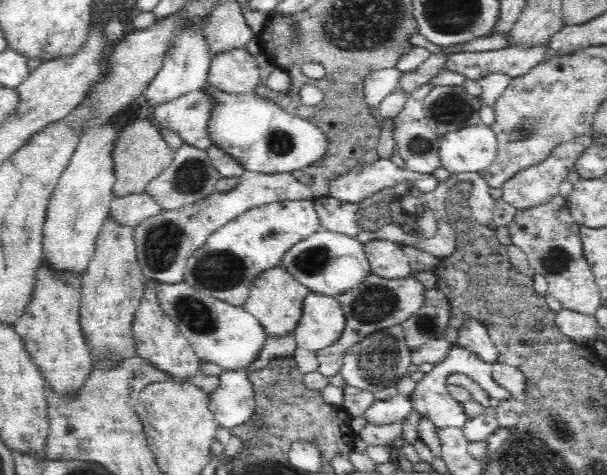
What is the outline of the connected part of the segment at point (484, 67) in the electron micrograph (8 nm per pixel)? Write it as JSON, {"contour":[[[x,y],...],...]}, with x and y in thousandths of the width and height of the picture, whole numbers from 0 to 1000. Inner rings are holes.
{"contour":[[[901,95],[888,101],[848,101],[832,97],[819,105],[753,109],[733,131],[733,145],[763,156],[769,166],[792,168],[802,156],[830,156],[835,164],[855,164],[885,135],[895,131]]]}

